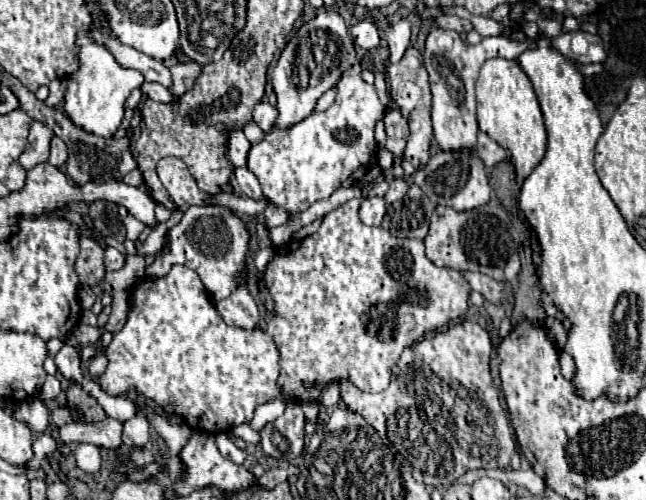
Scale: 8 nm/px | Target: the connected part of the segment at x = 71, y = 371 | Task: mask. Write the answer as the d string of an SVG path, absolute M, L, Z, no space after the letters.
M64 345L64 347L56 353L54 361L56 361L56 367L58 367L58 371L62 373L62 377L64 377L64 379L74 381L74 383L80 383L80 381L82 381L80 355L78 355L78 351L76 351L74 347Z

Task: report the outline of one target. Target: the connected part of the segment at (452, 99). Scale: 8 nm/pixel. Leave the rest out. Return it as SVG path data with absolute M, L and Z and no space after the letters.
M432 29L426 37L426 49L424 59L430 73L430 85L432 85L432 123L434 123L434 139L442 151L468 151L474 153L476 149L476 135L478 135L478 123L476 123L476 97L474 97L474 83L478 79L478 71L486 59L492 57L504 57L504 59L516 59L526 49L534 49L536 41L524 39L506 39L499 35L485 37L477 45L466 45L456 31L446 29Z

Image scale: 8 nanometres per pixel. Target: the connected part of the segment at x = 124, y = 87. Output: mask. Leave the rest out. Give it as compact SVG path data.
M84 33L78 35L78 47L78 57L82 65L74 75L70 75L66 83L64 111L70 121L86 133L96 133L98 137L112 139L124 117L124 101L132 93L132 89L144 83L144 77L138 71L128 71L120 67L116 59L112 59L112 53L108 49L92 43Z

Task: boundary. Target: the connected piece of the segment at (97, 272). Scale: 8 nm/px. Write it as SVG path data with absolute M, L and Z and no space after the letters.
M82 237L74 269L82 285L96 287L104 279L104 247L90 237Z

